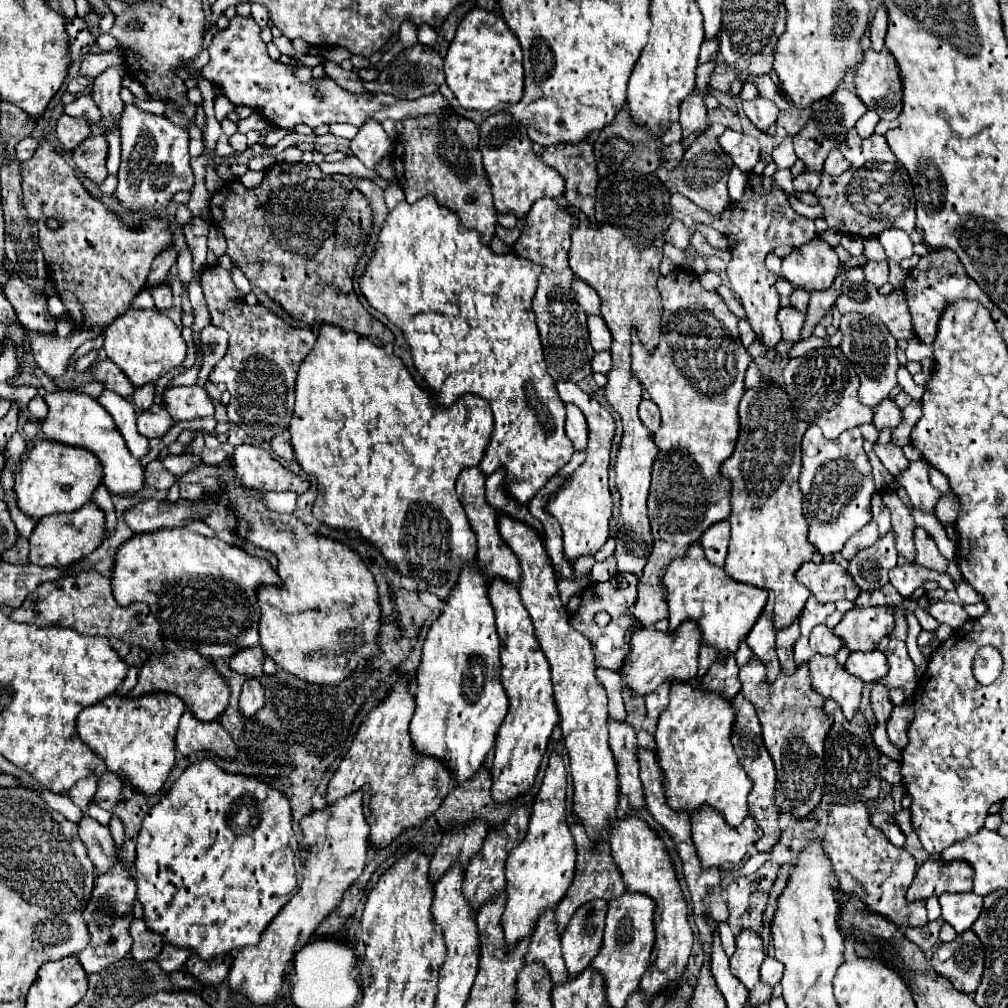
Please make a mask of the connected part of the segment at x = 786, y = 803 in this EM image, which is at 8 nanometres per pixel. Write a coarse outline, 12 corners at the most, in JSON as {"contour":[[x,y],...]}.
{"contour":[[751,656],[741,694],[777,768],[777,806],[807,816],[823,796],[831,716],[809,664],[767,682]]}

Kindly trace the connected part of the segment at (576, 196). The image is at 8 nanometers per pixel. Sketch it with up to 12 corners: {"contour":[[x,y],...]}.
{"contour":[[593,144],[547,146],[565,200],[591,218],[599,180]]}

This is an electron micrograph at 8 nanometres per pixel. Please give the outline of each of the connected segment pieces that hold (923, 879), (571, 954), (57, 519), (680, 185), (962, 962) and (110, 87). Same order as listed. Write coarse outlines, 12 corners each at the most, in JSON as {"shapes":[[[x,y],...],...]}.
{"shapes":[[[931,858],[917,870],[907,900],[971,892],[969,862]],[[589,900],[561,934],[569,976],[599,952],[607,902]],[[87,502],[39,520],[29,562],[69,568],[105,538],[105,514]],[[711,124],[675,170],[655,174],[699,208],[719,214],[731,202],[731,158]],[[973,930],[943,942],[933,968],[973,994],[985,950]],[[109,66],[93,78],[91,90],[105,128],[119,124],[123,74]]]}

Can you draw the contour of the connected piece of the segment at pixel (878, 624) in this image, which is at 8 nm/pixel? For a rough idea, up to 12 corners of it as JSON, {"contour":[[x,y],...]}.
{"contour":[[855,606],[833,628],[845,646],[877,648],[893,630],[893,606]]}

